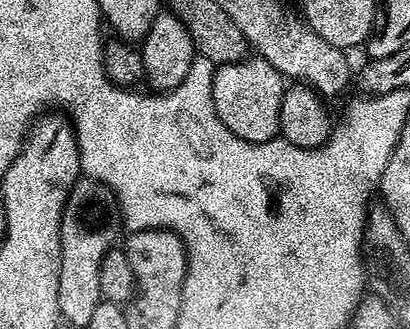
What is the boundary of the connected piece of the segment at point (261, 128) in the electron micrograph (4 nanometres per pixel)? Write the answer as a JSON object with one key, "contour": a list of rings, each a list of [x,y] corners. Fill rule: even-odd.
{"contour":[[[246,56],[240,62],[231,62],[225,66],[216,67],[214,76],[214,108],[218,112],[218,120],[247,142],[265,142],[277,137],[280,133],[280,109],[282,108],[282,96],[286,89],[286,79],[283,74],[279,74],[264,58],[259,56]]]}

